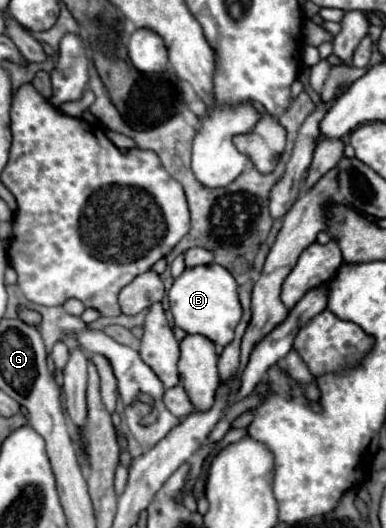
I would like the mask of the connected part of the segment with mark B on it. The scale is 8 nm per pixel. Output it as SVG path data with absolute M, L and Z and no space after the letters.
M205 264L195 268L185 268L185 272L173 282L169 290L169 306L175 318L175 326L183 328L187 334L203 334L217 348L227 346L233 340L235 326L241 320L241 304L237 296L237 282L219 264Z

